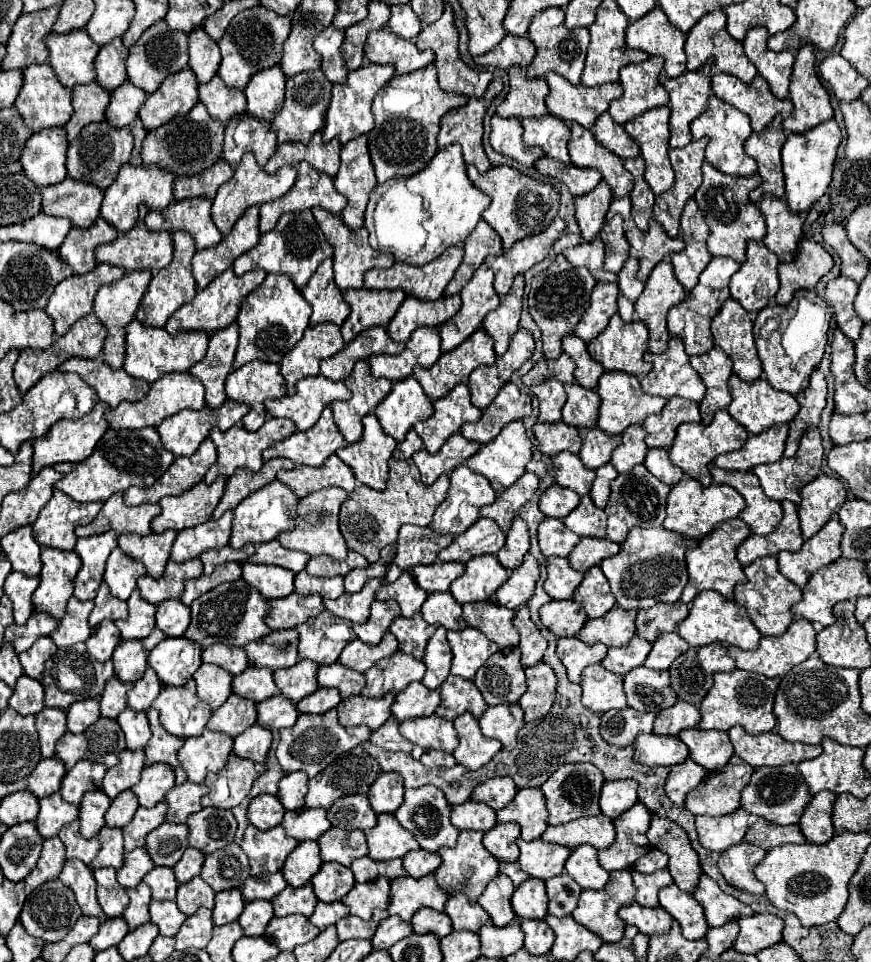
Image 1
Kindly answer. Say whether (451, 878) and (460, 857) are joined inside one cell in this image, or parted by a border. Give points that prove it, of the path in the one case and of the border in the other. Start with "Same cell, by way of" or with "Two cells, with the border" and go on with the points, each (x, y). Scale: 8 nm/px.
Same cell, by way of (455, 867)

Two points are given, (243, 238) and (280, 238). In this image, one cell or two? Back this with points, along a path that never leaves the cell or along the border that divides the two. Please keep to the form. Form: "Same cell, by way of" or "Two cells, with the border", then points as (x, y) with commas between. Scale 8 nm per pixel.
Two cells, with the border (232, 269), (237, 257), (240, 257), (245, 251), (249, 251), (249, 249), (257, 245), (260, 234)

